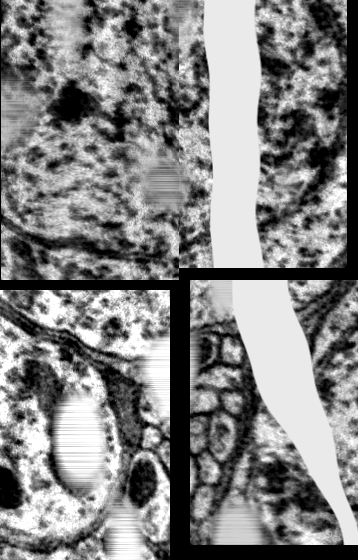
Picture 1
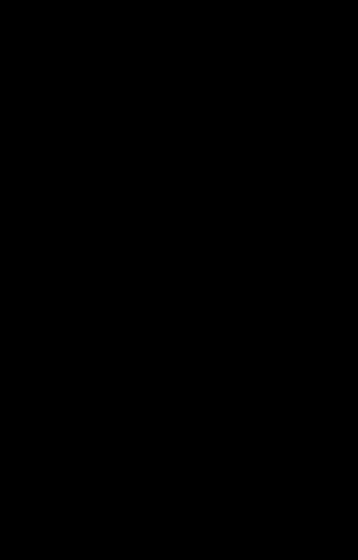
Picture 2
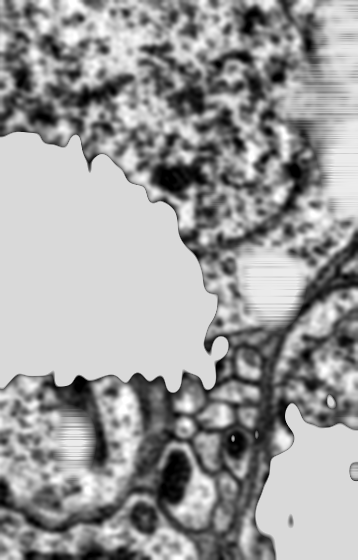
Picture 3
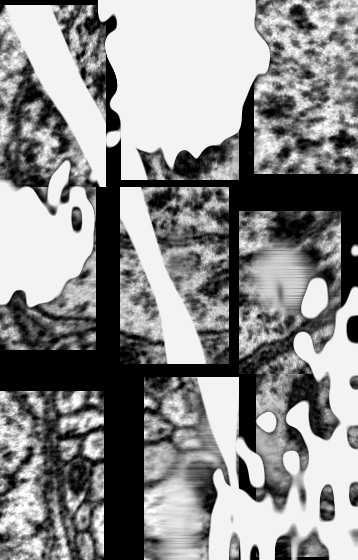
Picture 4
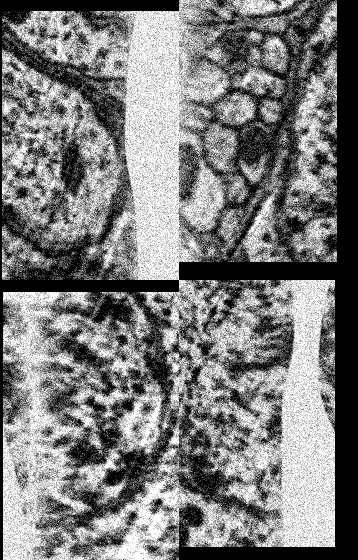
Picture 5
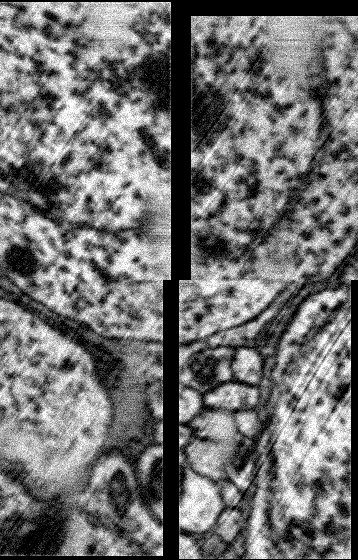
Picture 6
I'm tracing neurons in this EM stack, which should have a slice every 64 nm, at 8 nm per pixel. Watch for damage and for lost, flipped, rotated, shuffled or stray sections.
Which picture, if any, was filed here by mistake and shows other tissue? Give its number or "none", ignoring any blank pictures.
none

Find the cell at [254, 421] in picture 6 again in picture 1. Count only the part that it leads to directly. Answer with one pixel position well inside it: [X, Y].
[234, 402]

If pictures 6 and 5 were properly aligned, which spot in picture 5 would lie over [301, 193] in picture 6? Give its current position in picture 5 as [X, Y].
[147, 464]

